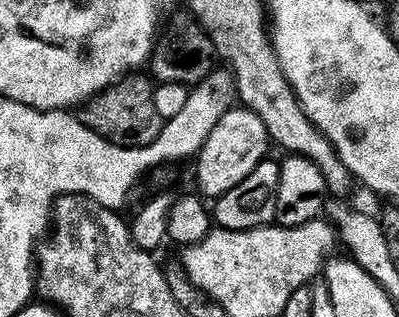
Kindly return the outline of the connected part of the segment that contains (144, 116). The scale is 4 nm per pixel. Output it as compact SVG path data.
M128 74L91 97L78 109L80 122L101 138L120 144L122 148L144 148L153 143L163 129L164 118L157 114L157 106L153 102L155 90L152 81L146 75L139 75L143 74Z

